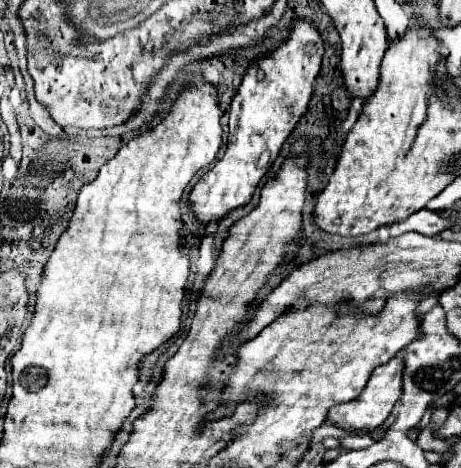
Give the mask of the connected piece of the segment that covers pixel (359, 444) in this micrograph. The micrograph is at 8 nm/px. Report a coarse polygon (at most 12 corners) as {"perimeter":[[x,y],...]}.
{"perimeter":[[370,434],[342,438],[348,450],[362,450],[374,444]]}

